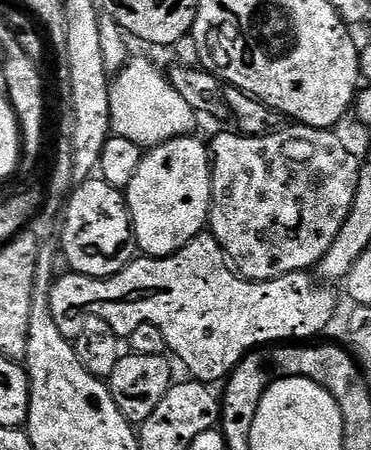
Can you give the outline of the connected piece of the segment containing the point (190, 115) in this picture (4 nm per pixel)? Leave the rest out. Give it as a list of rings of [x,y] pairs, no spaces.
[[[131,56],[110,82],[110,110],[113,136],[123,137],[136,143],[143,151],[168,143],[177,137],[189,137],[200,121],[199,114],[188,107],[180,91],[172,87],[169,76],[161,73],[146,57]]]

